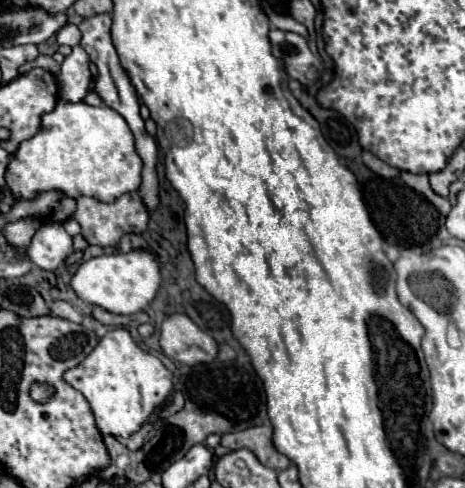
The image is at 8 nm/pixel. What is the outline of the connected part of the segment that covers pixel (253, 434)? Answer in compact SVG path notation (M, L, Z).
M270 423L266 425L258 425L258 427L250 427L246 431L236 431L236 433L226 433L222 435L222 445L228 449L240 449L240 447L248 447L250 451L254 451L254 455L268 467L282 471L290 465L290 459L286 455L282 455L274 443L272 443L272 433L274 427Z

